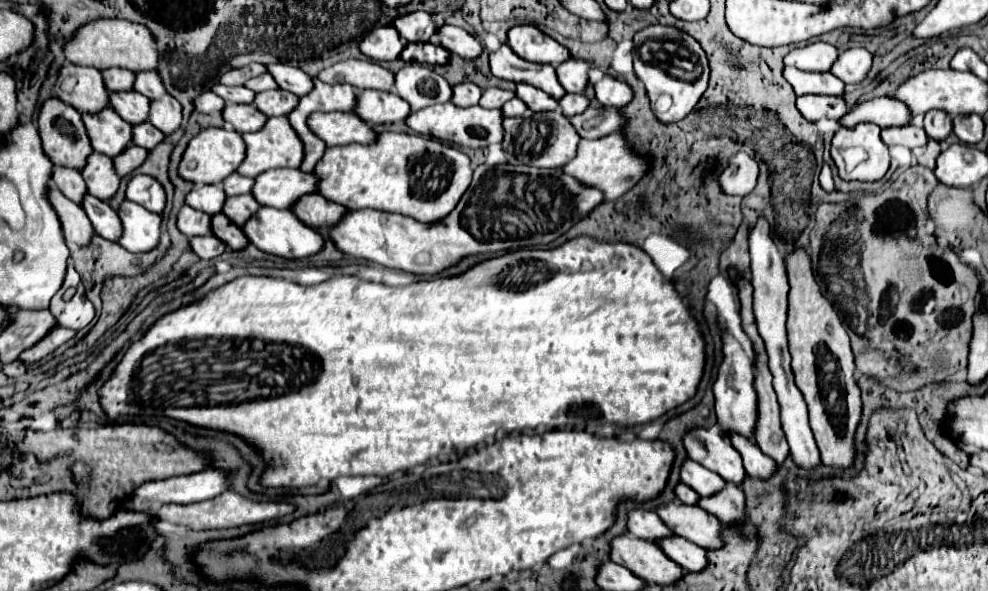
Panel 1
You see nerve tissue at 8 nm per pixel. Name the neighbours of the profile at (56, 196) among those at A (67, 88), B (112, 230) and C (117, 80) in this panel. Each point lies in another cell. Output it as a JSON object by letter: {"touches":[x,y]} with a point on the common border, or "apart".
{"A":"apart","B":{"touches":[88,218]},"C":"apart"}

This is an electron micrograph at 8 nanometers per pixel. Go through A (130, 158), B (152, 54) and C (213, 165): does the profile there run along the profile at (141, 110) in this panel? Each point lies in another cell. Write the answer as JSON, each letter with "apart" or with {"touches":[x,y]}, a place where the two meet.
{"A":"apart","B":"apart","C":"apart"}

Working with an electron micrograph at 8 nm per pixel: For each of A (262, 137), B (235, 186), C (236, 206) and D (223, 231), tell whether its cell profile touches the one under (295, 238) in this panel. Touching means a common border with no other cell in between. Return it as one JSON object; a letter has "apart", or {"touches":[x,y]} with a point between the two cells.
{"A":"apart","B":"apart","C":{"touches":[249,216]},"D":{"touches":[244,235]}}

